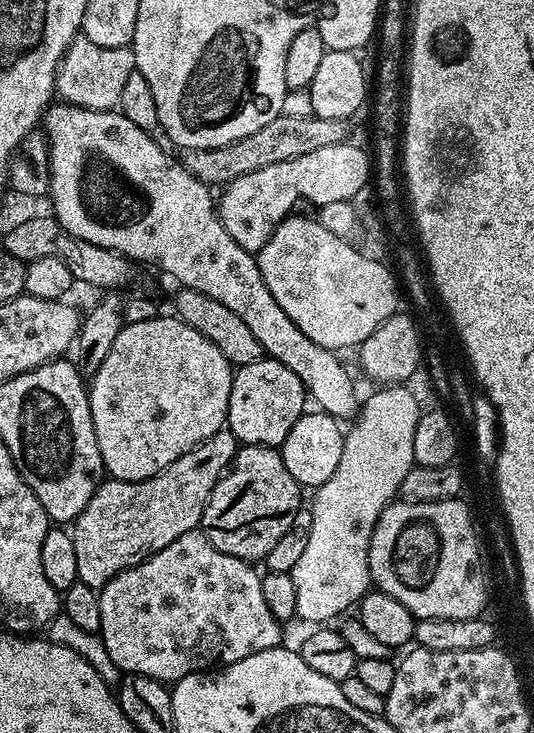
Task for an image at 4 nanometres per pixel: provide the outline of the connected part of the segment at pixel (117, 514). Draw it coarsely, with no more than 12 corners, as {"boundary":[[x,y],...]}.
{"boundary":[[220,429],[158,475],[101,481],[70,526],[97,590],[195,531],[240,447]]}

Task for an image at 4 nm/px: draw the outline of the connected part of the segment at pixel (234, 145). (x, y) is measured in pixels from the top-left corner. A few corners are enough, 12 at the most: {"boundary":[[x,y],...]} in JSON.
{"boundary":[[281,115],[217,148],[190,148],[194,178],[242,174],[349,139],[347,120]]}

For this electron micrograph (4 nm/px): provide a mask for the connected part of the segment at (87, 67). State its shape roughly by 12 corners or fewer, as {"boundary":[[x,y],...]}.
{"boundary":[[77,38],[60,59],[56,92],[112,110],[135,71],[131,47]]}

